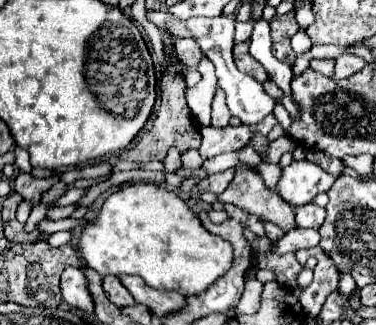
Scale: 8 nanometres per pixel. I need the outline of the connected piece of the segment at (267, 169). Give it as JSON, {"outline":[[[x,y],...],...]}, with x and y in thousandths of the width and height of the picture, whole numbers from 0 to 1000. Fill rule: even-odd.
{"outline":[[[689,502],[684,526],[699,532],[705,569],[715,569],[715,582],[737,582],[737,563],[747,551],[747,514],[726,508],[726,502]]]}

